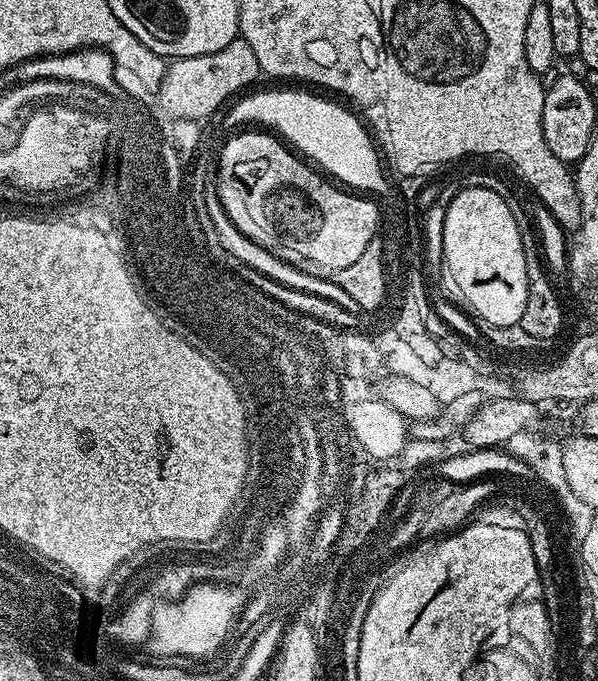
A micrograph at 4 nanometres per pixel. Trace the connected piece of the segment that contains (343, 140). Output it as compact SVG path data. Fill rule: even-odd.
M255 92L241 95L227 109L230 123L275 130L293 149L303 153L317 169L323 170L349 189L359 190L364 194L387 190L385 169L365 121L359 120L354 113L347 112L343 103L335 104L332 100L311 96L308 92ZM252 94L253 96L248 96Z

